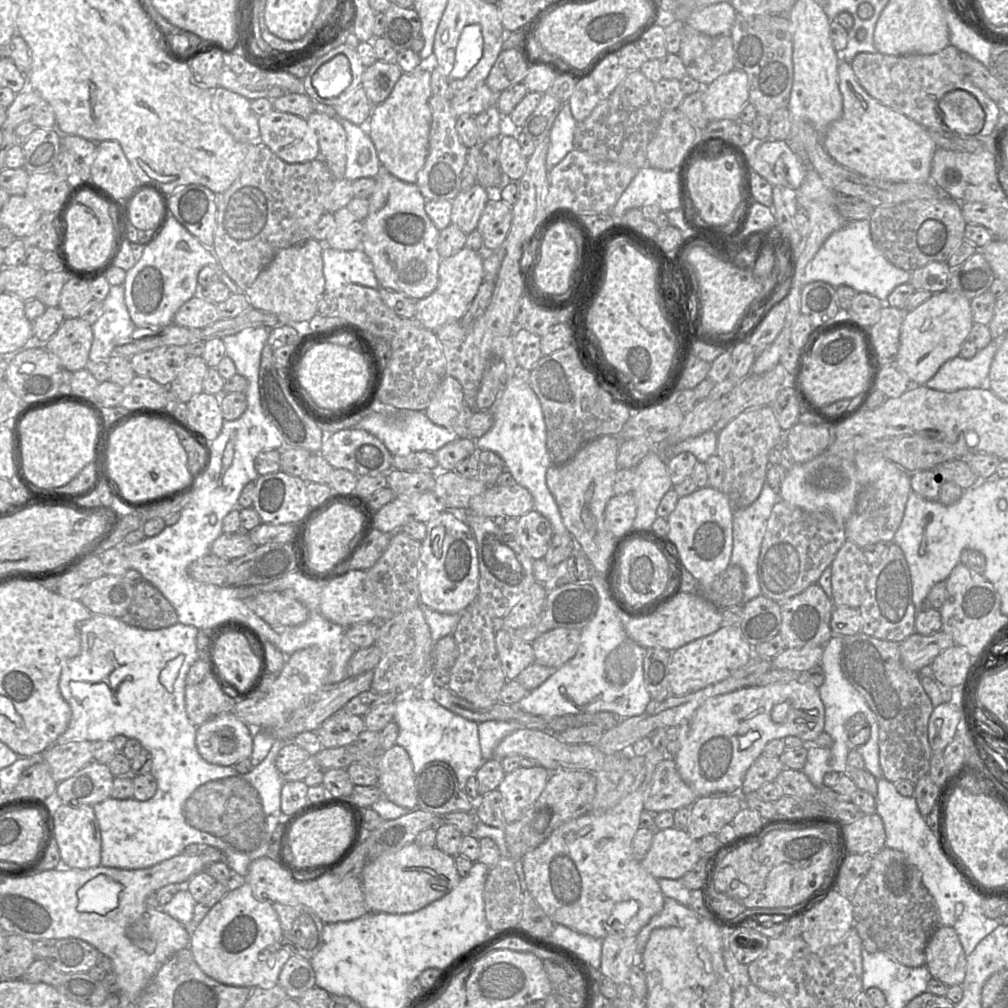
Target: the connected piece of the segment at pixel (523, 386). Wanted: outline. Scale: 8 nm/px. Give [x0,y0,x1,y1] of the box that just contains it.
[475,376,568,533]

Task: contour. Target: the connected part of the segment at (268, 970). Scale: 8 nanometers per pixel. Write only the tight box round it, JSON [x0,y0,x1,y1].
[189,883,292,988]

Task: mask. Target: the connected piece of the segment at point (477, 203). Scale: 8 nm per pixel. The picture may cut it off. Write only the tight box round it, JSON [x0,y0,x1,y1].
[451,183,492,235]

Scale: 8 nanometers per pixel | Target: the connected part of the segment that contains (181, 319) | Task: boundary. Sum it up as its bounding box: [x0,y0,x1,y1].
[173,294,219,329]

